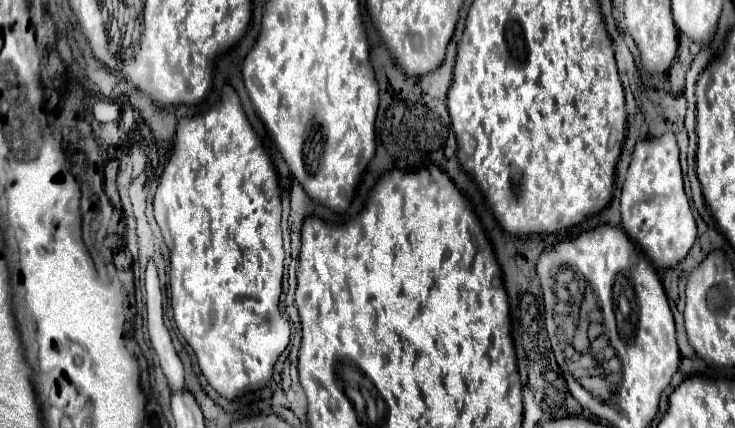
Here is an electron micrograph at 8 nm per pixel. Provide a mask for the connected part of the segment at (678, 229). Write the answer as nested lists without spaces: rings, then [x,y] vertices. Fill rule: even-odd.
[[[673,133],[635,143],[621,195],[621,225],[661,269],[679,263],[697,239],[697,223],[683,189],[679,147]]]

